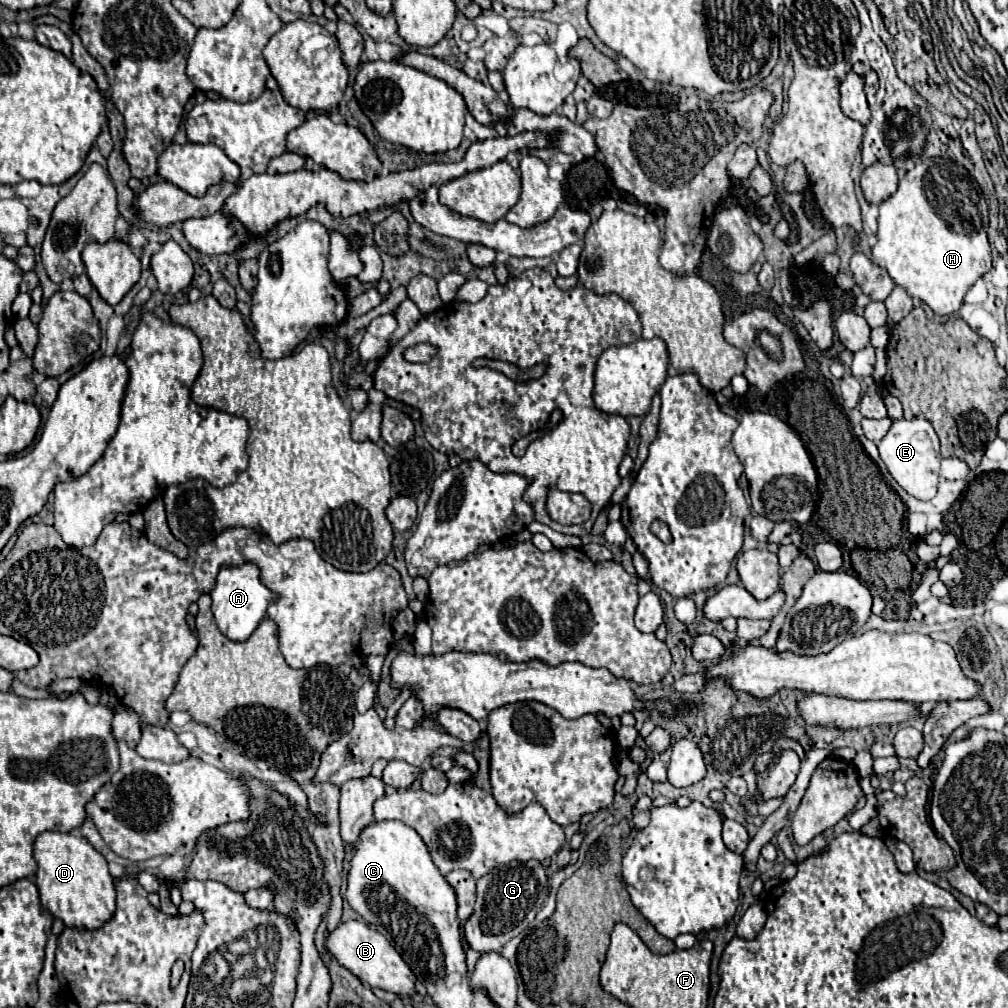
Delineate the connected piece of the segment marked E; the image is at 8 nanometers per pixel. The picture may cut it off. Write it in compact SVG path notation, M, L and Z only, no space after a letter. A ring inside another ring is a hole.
M918 415L914 419L894 419L890 431L882 437L878 443L878 451L882 461L886 463L890 475L896 479L896 483L910 493L912 497L920 501L928 501L938 491L938 471L940 471L940 441L932 427L932 423Z

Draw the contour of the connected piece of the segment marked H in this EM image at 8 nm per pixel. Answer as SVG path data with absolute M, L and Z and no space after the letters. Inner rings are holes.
M944 157L924 159L900 179L898 191L880 203L878 241L872 247L872 261L884 267L910 297L922 299L936 315L952 315L960 309L966 291L992 267L986 211L988 205L980 185L962 165Z

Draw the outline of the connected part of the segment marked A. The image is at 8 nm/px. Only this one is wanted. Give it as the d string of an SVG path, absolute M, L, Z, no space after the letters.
M242 563L234 567L224 565L218 571L216 585L210 591L210 597L212 597L212 613L218 629L232 641L246 641L260 625L260 621L266 617L268 603L272 601L272 591L266 585L262 585L260 571L254 563Z

